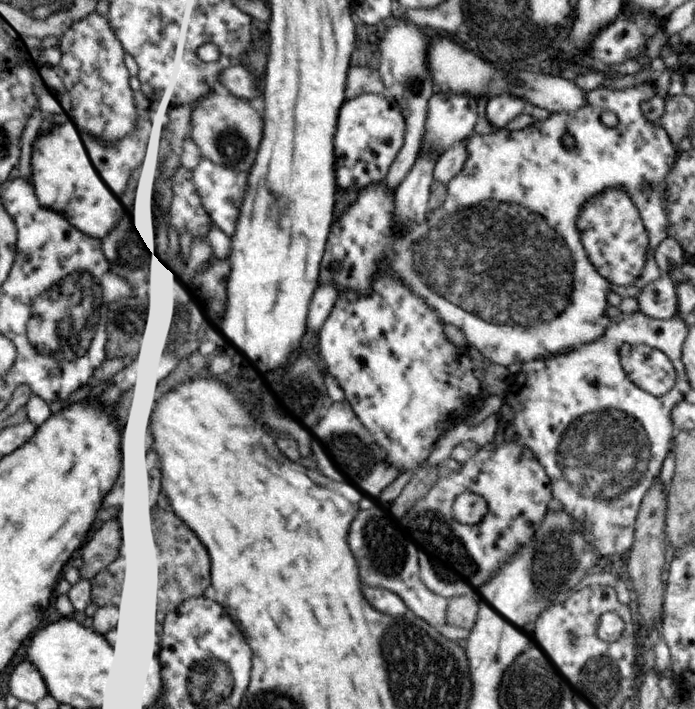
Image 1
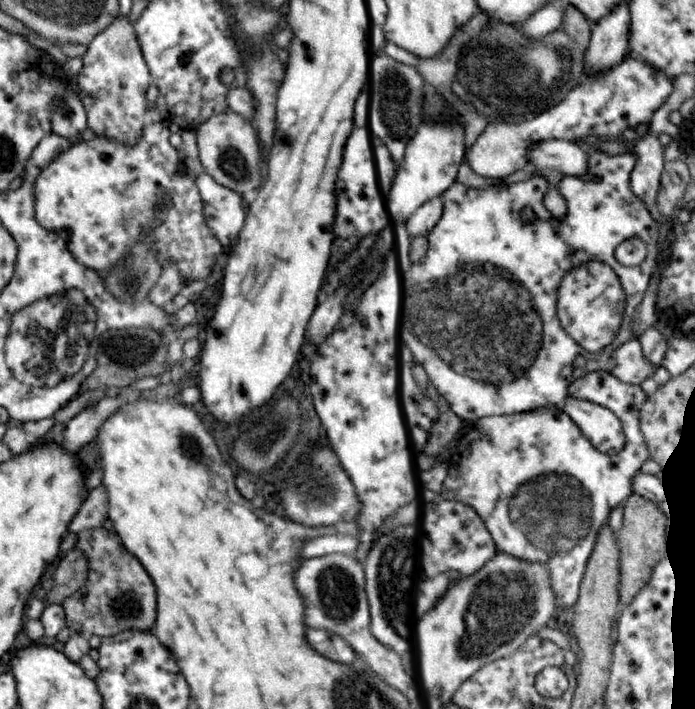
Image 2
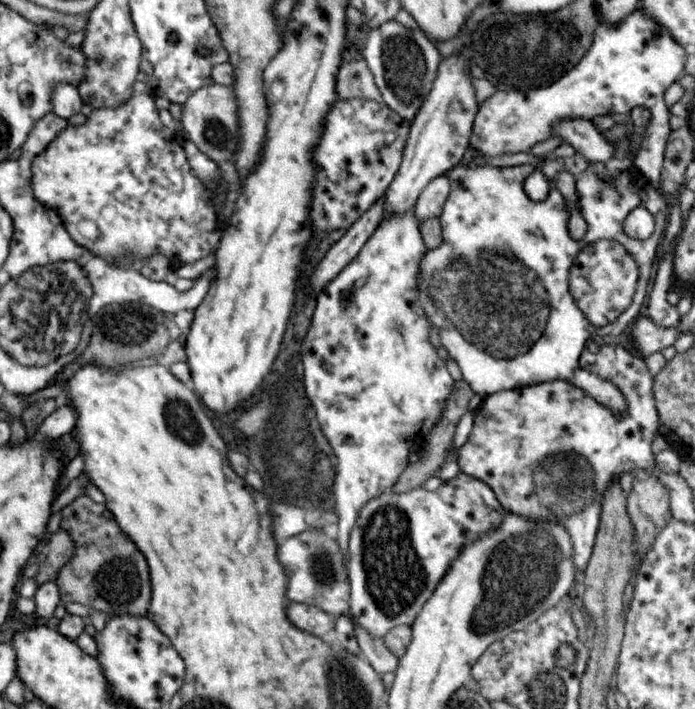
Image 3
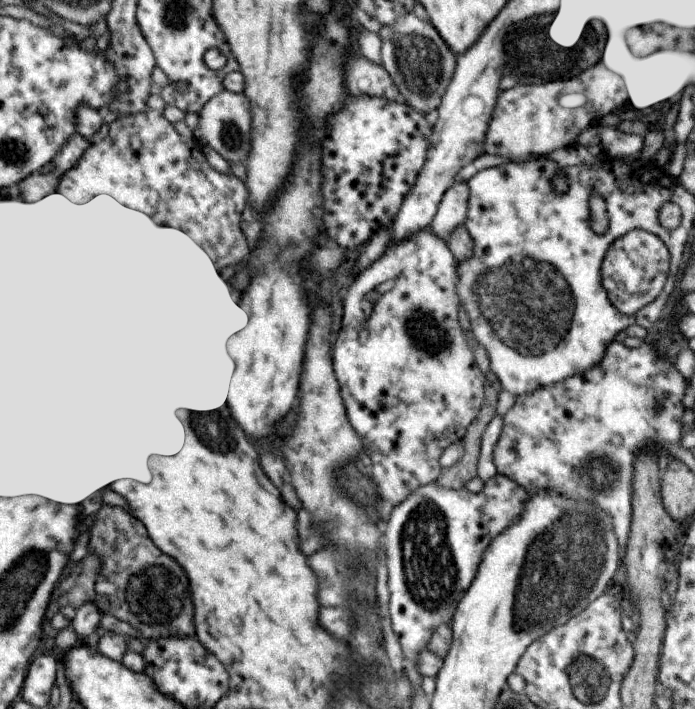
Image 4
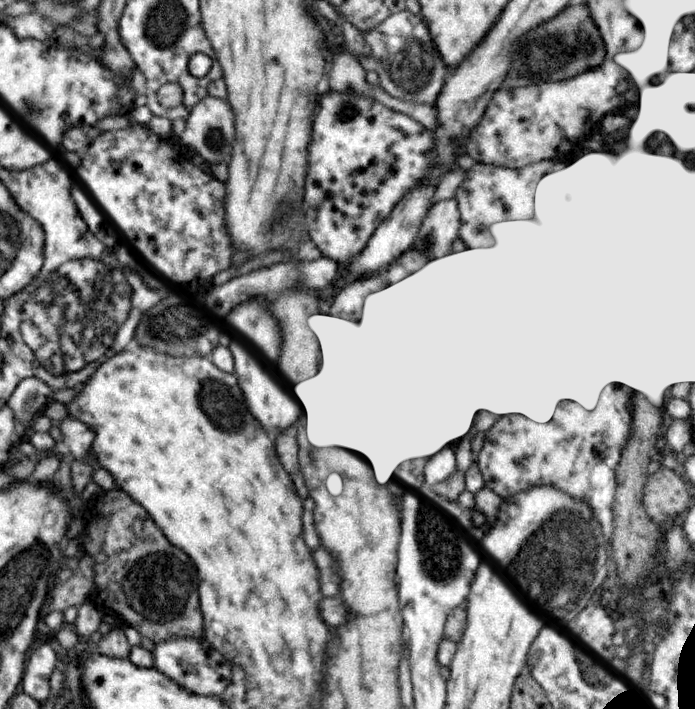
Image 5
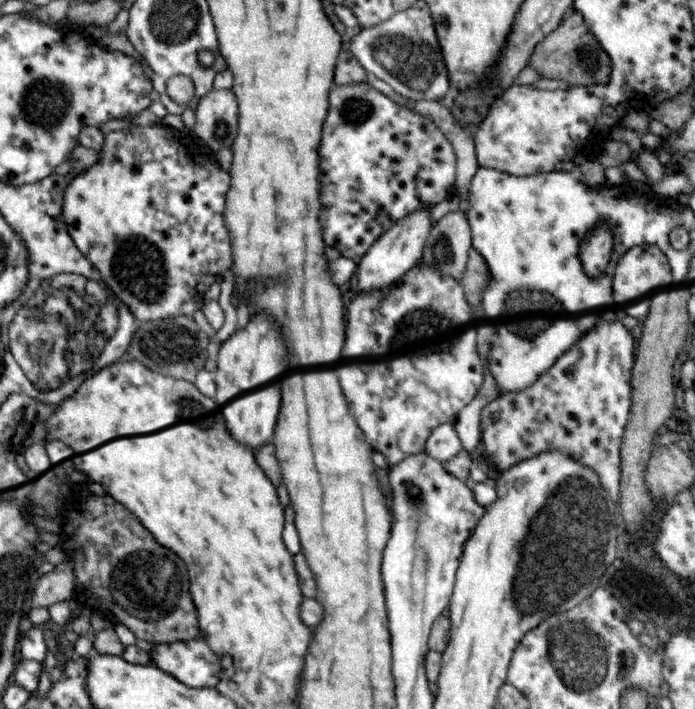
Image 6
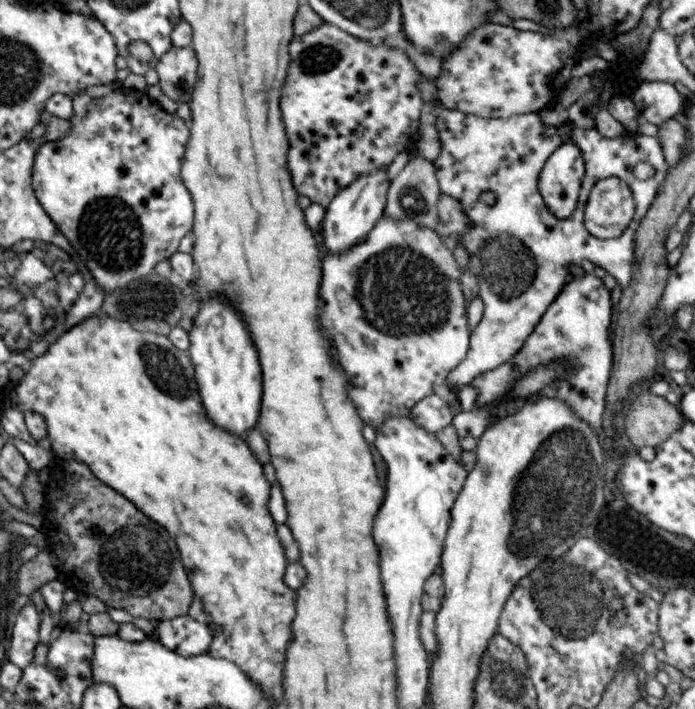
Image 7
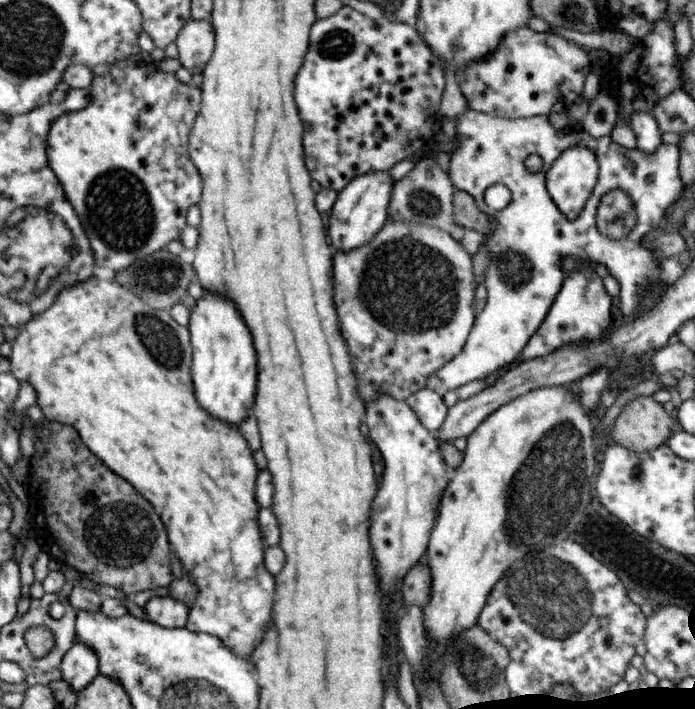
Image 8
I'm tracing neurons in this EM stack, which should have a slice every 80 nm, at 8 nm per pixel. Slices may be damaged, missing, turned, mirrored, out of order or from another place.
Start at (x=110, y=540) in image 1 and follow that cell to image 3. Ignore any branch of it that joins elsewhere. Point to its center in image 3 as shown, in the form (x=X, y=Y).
(x=61, y=547)

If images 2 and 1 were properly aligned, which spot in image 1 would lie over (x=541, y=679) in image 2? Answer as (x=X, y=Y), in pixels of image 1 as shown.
(x=596, y=623)

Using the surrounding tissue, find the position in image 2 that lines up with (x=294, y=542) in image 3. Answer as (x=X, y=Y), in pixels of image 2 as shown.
(x=303, y=565)

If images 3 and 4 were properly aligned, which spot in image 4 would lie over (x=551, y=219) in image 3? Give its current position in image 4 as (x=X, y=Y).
(x=577, y=215)

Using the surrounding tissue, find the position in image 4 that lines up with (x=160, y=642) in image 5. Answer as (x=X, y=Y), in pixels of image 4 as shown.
(x=155, y=647)

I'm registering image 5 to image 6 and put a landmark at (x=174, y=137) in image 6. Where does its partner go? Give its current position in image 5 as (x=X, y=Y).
(x=161, y=142)

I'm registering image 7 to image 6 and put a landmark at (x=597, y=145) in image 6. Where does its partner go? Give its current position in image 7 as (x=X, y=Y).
(x=561, y=81)

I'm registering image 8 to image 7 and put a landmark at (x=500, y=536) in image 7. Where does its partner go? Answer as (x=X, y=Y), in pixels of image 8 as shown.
(x=488, y=533)

